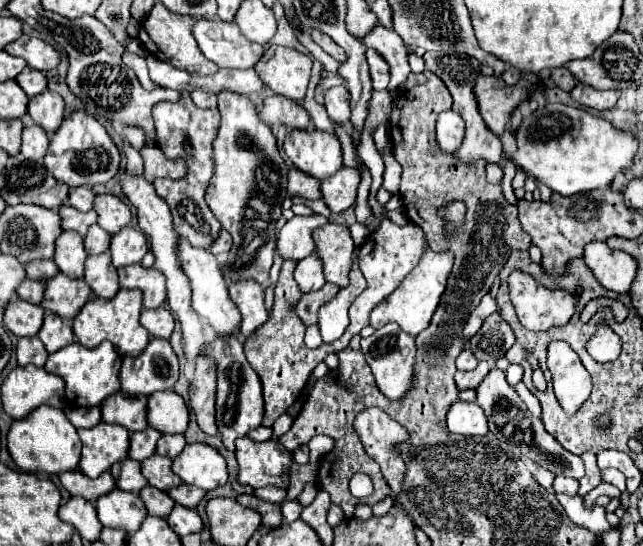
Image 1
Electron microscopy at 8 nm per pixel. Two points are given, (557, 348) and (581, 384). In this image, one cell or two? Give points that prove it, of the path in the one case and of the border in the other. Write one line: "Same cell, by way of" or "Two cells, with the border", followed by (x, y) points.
Same cell, by way of (562, 368)

